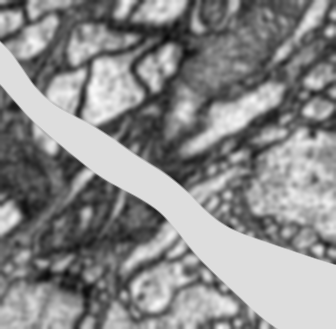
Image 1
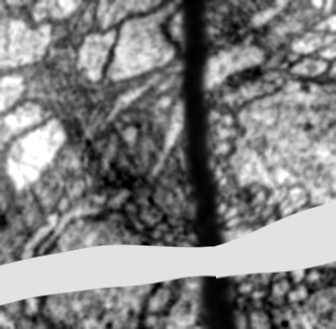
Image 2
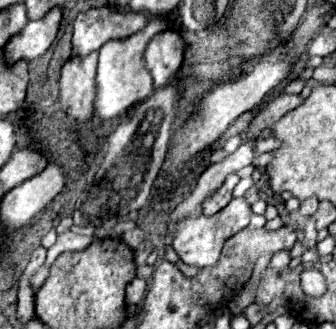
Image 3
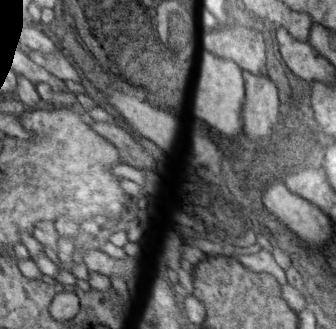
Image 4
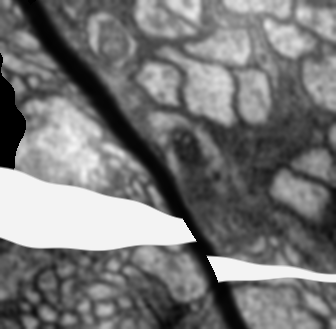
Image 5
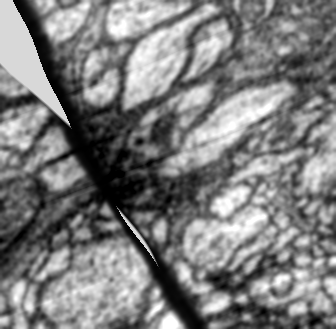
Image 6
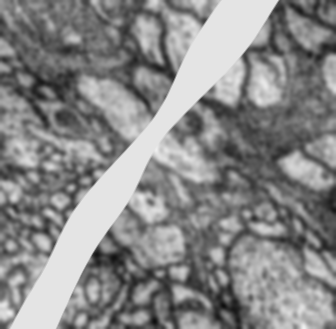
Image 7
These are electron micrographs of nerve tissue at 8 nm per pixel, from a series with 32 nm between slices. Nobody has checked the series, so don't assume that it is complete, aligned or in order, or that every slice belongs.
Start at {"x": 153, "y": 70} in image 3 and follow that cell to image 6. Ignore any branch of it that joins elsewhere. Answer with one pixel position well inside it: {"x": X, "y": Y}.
{"x": 212, "y": 39}

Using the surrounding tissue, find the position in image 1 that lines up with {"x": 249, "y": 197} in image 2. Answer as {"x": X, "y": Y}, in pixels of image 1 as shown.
{"x": 263, "y": 224}

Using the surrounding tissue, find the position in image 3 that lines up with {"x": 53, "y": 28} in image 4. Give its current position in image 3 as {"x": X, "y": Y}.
{"x": 327, "y": 6}

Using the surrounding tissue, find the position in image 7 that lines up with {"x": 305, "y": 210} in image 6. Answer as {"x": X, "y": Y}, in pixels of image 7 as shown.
{"x": 33, "y": 189}

